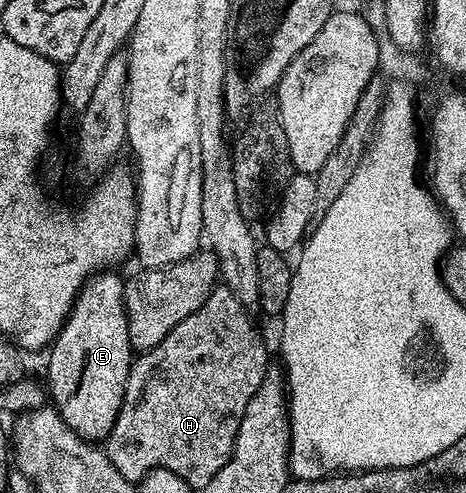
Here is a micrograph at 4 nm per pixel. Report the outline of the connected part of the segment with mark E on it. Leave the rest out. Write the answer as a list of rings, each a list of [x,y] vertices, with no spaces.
[[[111,270],[96,274],[79,289],[79,294],[75,297],[75,307],[71,309],[71,315],[50,345],[51,357],[47,360],[45,384],[49,389],[50,403],[76,435],[90,442],[106,441],[113,430],[133,363],[127,308],[123,304],[124,281],[118,280],[115,274]]]

